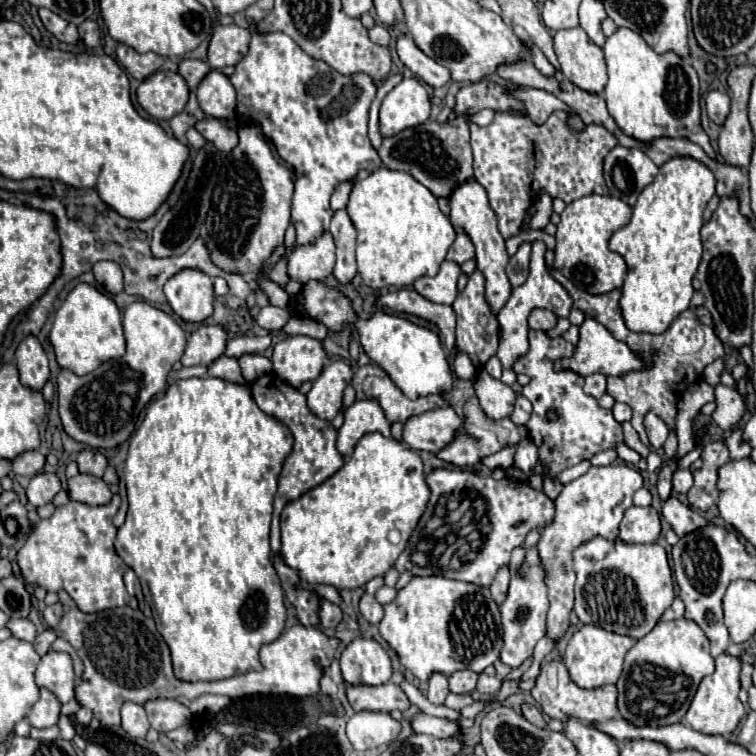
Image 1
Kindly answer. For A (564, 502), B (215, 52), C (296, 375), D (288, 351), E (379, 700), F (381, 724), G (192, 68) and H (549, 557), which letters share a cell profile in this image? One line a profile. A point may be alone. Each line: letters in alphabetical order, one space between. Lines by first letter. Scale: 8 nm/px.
A H
B
C D
E
F
G

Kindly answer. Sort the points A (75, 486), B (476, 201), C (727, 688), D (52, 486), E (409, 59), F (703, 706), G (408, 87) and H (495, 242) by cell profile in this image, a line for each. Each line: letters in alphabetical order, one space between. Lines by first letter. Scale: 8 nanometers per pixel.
A
B H
C F
D
E
G

